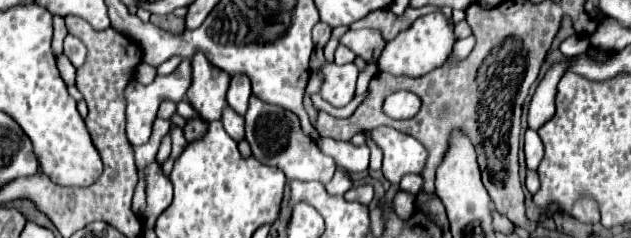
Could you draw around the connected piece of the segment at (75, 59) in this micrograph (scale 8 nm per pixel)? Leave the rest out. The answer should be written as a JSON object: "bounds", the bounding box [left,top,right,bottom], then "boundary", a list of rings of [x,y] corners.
{"bounds":[65,34,87,68],"boundary":[[[67,34],[65,38],[65,54],[69,56],[69,60],[73,62],[75,68],[83,66],[85,60],[87,60],[87,48],[83,42],[79,42],[73,34]]]}

